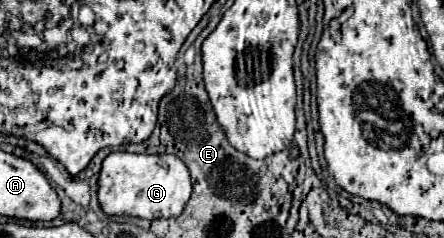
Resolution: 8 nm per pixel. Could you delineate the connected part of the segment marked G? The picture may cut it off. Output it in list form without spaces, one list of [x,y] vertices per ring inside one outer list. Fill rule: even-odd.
[[[128,151],[110,153],[100,171],[98,201],[108,215],[132,215],[142,219],[178,217],[192,195],[188,167],[176,155],[138,155]]]

